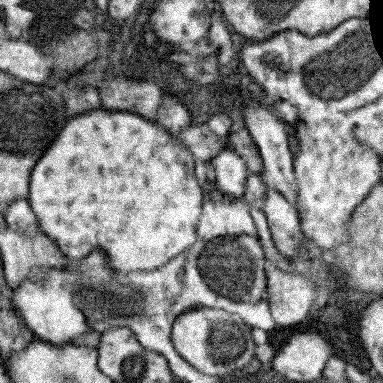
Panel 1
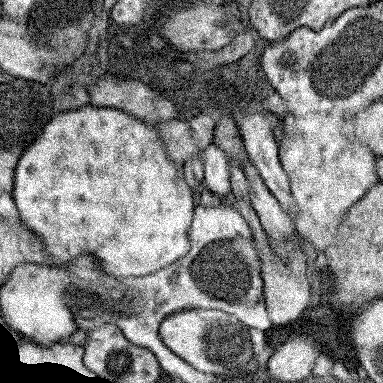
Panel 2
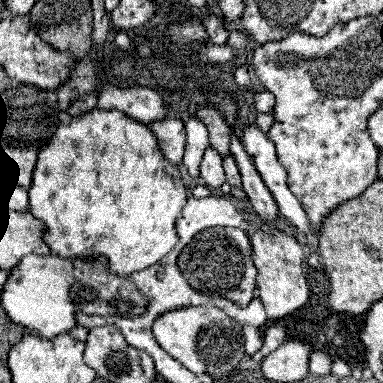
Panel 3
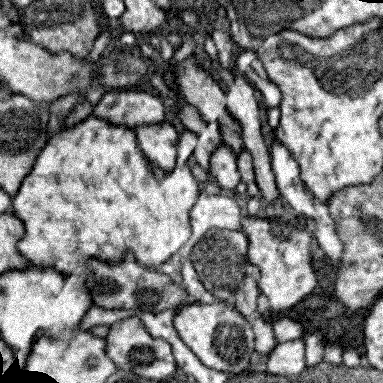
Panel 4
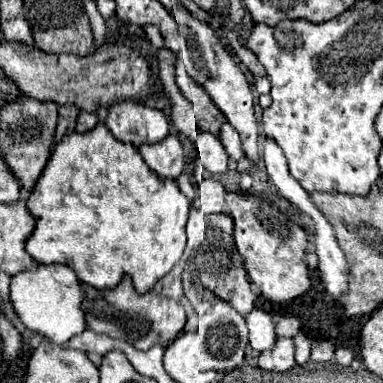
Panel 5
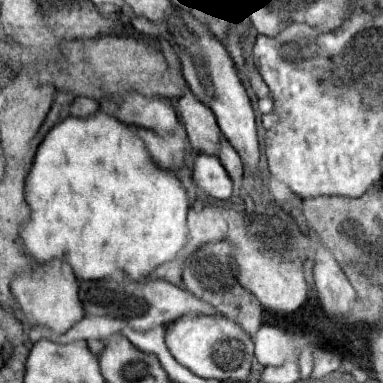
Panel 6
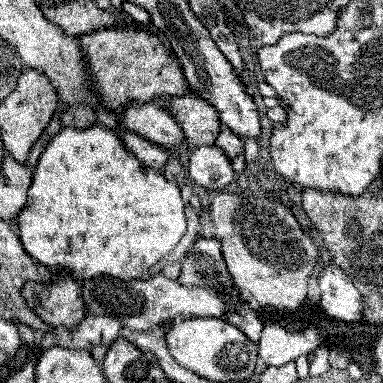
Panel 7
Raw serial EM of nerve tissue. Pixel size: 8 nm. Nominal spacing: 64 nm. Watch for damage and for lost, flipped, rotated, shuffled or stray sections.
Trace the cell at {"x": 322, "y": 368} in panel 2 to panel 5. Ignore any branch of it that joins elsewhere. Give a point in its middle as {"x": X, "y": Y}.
{"x": 304, "y": 341}

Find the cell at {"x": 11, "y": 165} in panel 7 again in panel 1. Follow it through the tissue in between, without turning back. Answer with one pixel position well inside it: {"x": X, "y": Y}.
{"x": 25, "y": 259}

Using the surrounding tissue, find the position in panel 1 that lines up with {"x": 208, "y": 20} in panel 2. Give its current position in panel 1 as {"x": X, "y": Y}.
{"x": 185, "y": 10}

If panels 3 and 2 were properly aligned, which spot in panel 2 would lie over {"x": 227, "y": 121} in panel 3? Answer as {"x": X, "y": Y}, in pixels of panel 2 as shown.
{"x": 233, "y": 118}

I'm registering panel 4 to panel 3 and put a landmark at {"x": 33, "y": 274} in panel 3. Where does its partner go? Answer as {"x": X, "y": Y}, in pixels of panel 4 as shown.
{"x": 19, "y": 291}

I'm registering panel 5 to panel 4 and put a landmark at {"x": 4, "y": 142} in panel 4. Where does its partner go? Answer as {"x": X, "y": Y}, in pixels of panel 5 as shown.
{"x": 16, "y": 140}

